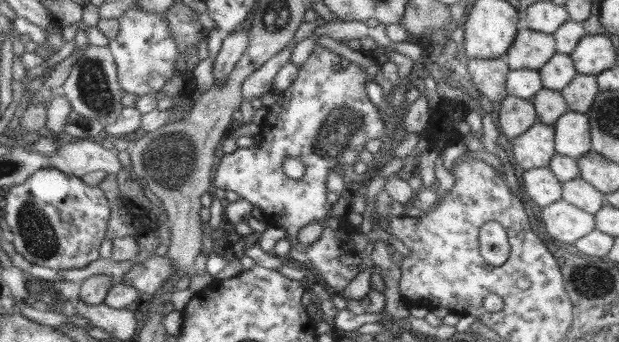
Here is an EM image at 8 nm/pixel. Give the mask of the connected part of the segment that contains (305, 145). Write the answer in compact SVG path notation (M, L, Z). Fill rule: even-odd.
M317 46L308 59L297 70L296 80L282 92L284 104L272 104L267 107L267 113L261 126L260 147L254 147L250 152L236 150L232 154L224 154L218 162L218 168L213 174L213 189L220 188L224 191L235 192L240 198L250 202L252 206L263 212L264 225L277 226L286 230L286 238L291 244L291 249L286 255L300 265L308 269L314 268L322 282L339 294L362 272L361 267L345 266L340 262L340 256L352 256L350 237L354 231L346 226L345 218L337 219L330 216L332 204L328 202L326 195L326 177L330 169L340 164L354 165L358 162L359 154L364 150L366 142L384 138L386 135L386 118L378 111L378 107L370 101L366 93L366 84L370 81L366 69L353 60L340 55L328 54L323 46ZM334 64L339 64L341 69L334 70ZM286 158L300 160L304 164L305 173L302 178L294 180L288 178L282 170L282 164ZM322 222L324 231L312 244L302 245L298 241L298 230L312 224Z

